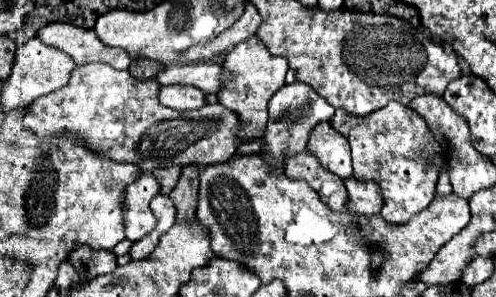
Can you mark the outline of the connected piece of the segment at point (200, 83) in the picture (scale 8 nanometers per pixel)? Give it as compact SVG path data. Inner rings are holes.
M213 61L169 65L155 75L155 81L161 85L173 85L173 83L195 85L203 93L215 93L217 87L223 85L221 65L217 65Z

